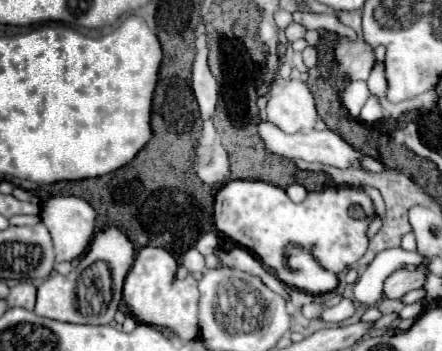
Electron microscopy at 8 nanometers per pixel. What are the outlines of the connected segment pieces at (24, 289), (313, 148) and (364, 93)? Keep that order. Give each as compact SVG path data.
M19 282L11 288L11 294L7 296L7 306L21 306L25 310L33 310L35 308L35 296L37 296L37 288L33 282Z
M263 124L261 134L263 140L269 138L267 140L269 152L285 156L289 160L303 158L307 162L321 162L335 168L361 168L363 154L333 130L293 134L287 136L287 142L283 142L285 138L279 128L273 128L271 124Z
M349 82L345 92L341 94L341 102L345 104L345 108L349 110L349 114L353 118L359 116L359 112L361 112L367 98L369 98L369 90L367 90L365 82Z

